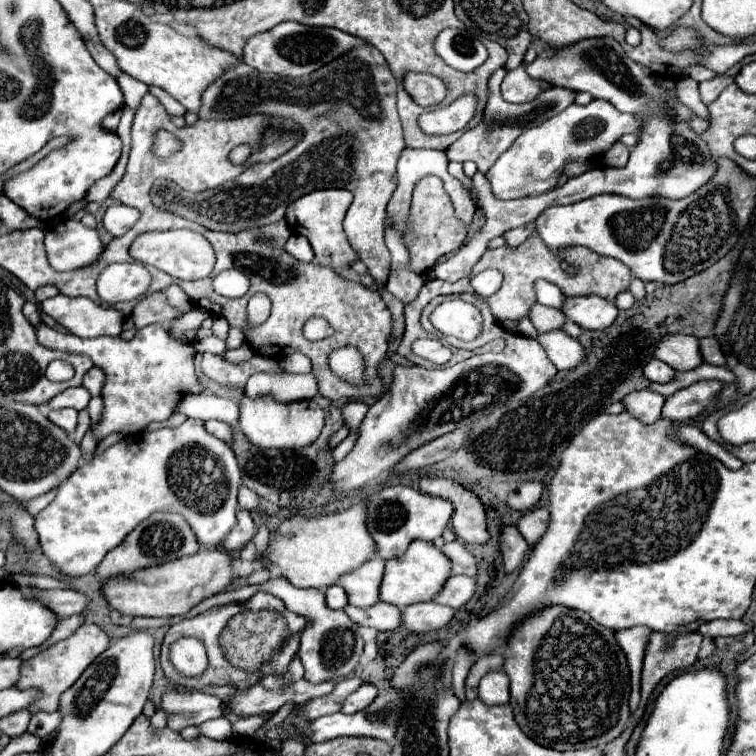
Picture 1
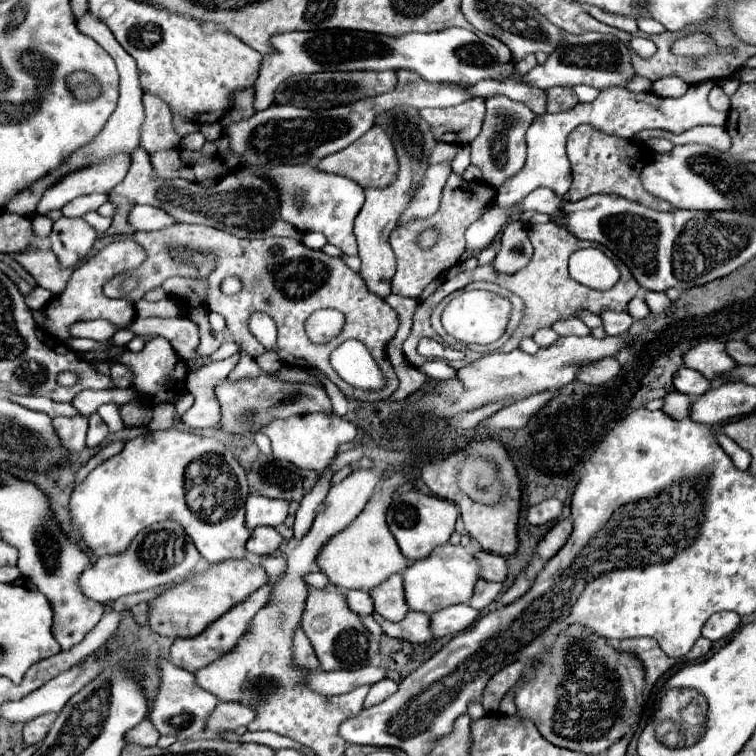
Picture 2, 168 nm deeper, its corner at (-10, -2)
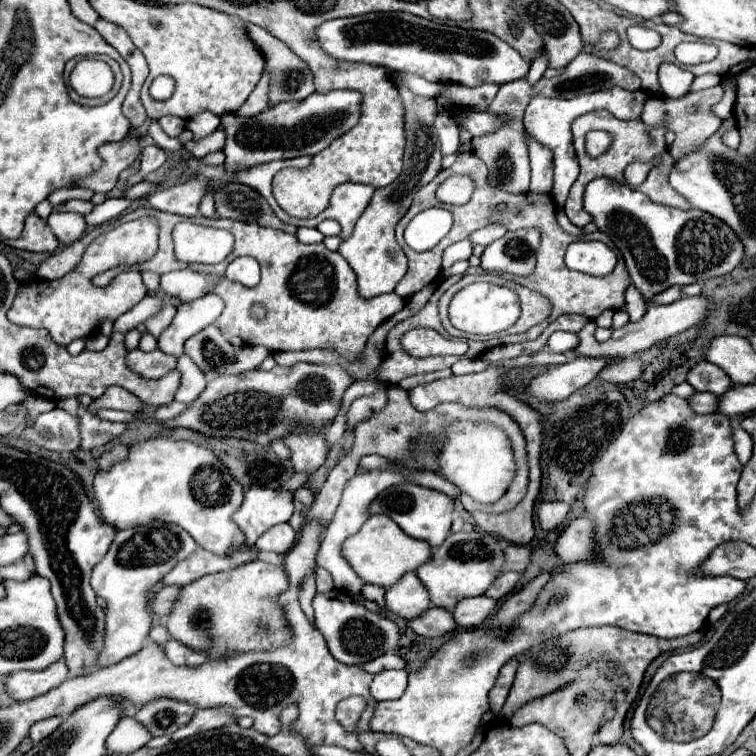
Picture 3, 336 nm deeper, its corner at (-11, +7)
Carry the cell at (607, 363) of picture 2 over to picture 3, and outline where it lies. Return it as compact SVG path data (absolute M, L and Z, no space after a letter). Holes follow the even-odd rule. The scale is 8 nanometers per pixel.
M638 356L622 358L622 360L616 360L616 364L610 364L608 368L604 368L600 372L600 378L610 384L626 384L626 382L638 380L642 376L642 370L644 366Z

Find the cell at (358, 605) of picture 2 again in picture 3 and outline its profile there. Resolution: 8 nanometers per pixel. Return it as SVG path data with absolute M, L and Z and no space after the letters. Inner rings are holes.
M366 584L362 588L362 596L368 598L368 600L374 600L380 608L384 608L384 588L380 586L372 586L372 584Z

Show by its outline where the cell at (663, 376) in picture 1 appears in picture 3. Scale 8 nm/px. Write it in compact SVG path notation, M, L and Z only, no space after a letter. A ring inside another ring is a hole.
M700 362L700 364L696 364L696 366L688 372L688 382L690 382L698 392L712 392L712 394L716 394L716 396L722 396L728 388L734 386L732 380L730 380L730 376L728 376L722 368L714 366L714 364L710 364L710 362Z

